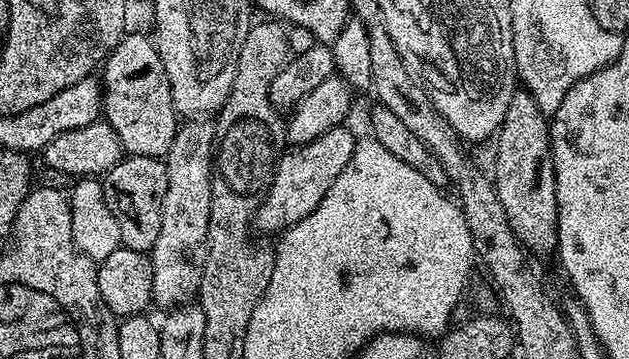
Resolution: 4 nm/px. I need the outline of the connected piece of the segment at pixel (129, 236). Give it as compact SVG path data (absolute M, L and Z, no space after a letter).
M136 156L123 157L101 179L104 188L104 200L108 208L112 208L112 216L116 216L116 224L120 224L120 240L127 250L135 250L141 254L153 250L156 236L160 236L160 220L164 208L164 196L168 188L168 172L165 161L161 158Z

